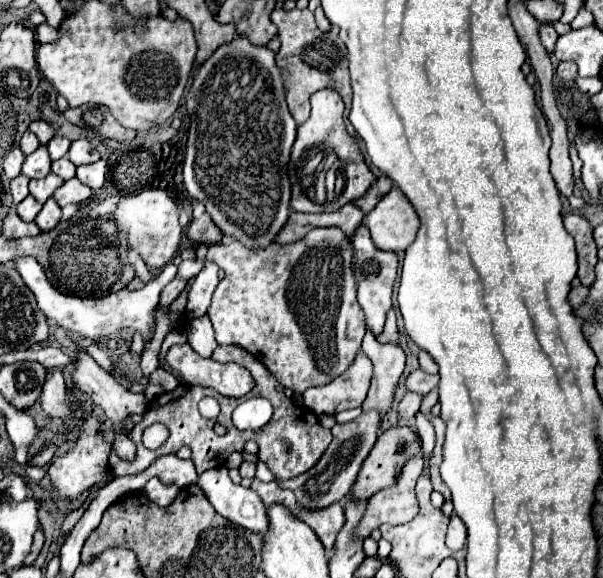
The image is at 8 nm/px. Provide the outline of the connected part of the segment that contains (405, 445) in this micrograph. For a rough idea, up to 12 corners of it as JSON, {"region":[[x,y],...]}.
{"region":[[410,428],[378,436],[350,494],[368,500],[396,482],[420,448]]}

